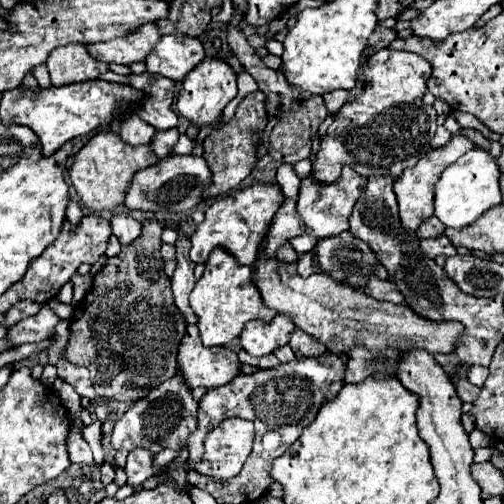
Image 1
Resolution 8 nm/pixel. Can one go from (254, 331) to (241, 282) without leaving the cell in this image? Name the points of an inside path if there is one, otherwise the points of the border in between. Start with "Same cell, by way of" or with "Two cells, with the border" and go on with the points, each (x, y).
Two cells, with the border (239, 337), (245, 324), (248, 324), (251, 320), (270, 322), (278, 313)

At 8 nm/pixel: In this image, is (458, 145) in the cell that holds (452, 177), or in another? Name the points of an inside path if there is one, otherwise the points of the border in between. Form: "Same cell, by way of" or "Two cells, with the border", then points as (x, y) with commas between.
Two cells, with the border (434, 215), (433, 198), (437, 180), (439, 180), (447, 166), (456, 162), (469, 150), (474, 149)

